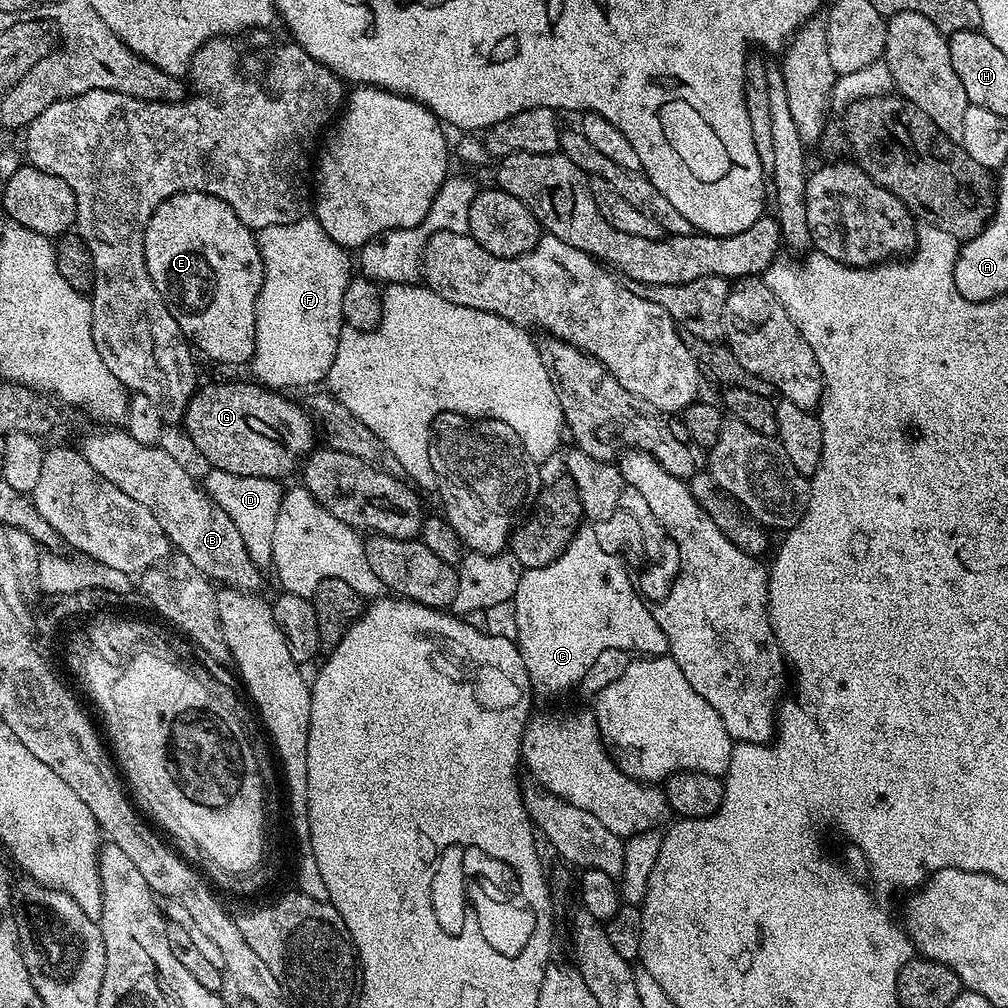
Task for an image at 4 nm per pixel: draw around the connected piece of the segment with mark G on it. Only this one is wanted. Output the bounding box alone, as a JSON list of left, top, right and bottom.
[182,383,318,482]

